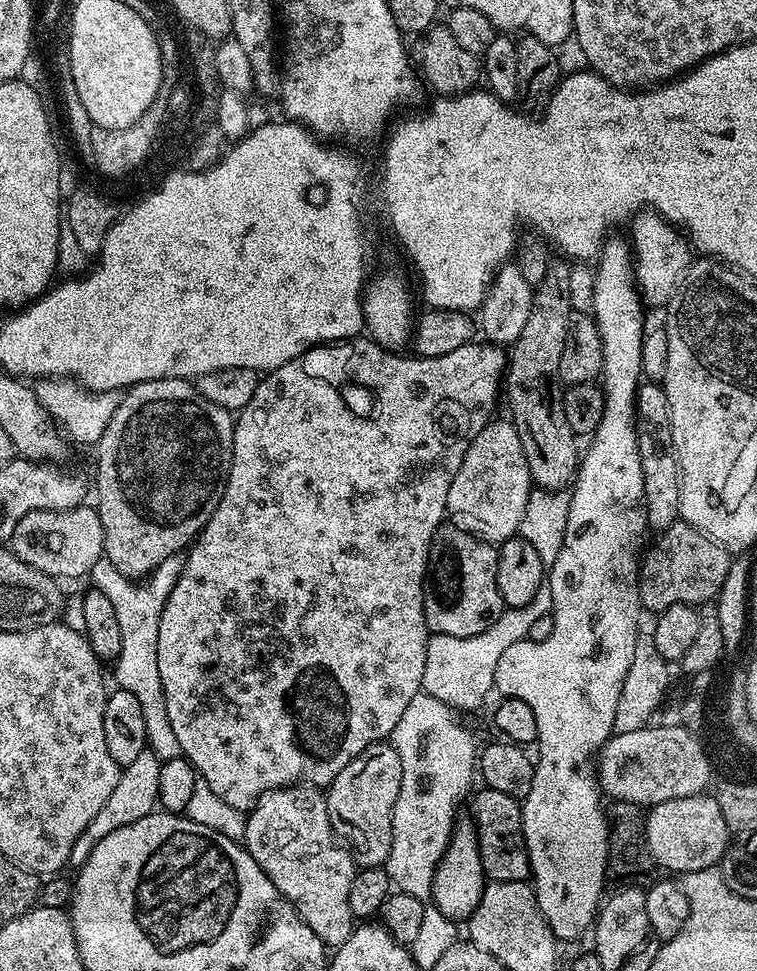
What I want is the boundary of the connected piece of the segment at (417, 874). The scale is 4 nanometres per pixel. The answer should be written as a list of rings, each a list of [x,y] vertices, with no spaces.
[[[420,691],[410,700],[405,713],[399,718],[392,731],[390,742],[399,752],[399,762],[402,763],[402,778],[399,782],[399,794],[394,804],[394,819],[391,823],[393,837],[390,854],[384,867],[393,887],[397,891],[416,896],[427,901],[431,897],[433,874],[437,862],[448,848],[449,839],[456,825],[454,812],[460,802],[471,791],[472,774],[476,772],[477,748],[469,732],[451,714],[449,706],[440,700]]]

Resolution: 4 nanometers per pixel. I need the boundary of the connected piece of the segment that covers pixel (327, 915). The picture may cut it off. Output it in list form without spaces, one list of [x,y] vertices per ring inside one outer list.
[[[303,782],[286,788],[274,788],[270,792],[265,792],[264,795],[252,805],[246,817],[245,834],[242,843],[244,847],[247,848],[248,853],[254,858],[254,862],[258,862],[258,866],[266,874],[266,878],[270,878],[270,882],[274,882],[274,886],[292,903],[294,910],[302,918],[302,922],[306,922],[306,926],[310,926],[310,930],[314,930],[314,934],[318,934],[320,941],[329,949],[335,950],[339,948],[342,942],[346,942],[346,938],[350,938],[354,927],[354,917],[350,910],[350,882],[354,882],[358,866],[352,860],[351,852],[341,843],[330,826],[327,795],[325,795],[319,787]]]

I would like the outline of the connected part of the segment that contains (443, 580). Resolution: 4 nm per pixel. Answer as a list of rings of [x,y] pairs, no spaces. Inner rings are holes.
[[[455,526],[441,527],[430,545],[430,580],[424,585],[424,617],[429,633],[470,638],[486,631],[505,612],[498,594],[497,549],[488,541]]]

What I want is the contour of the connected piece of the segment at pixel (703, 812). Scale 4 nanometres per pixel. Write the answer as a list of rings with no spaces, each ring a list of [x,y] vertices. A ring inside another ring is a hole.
[[[715,795],[687,796],[651,805],[643,817],[644,843],[648,852],[665,873],[707,872],[724,859],[730,843],[730,831]]]

